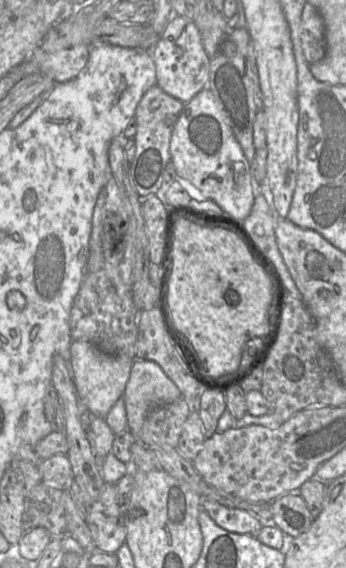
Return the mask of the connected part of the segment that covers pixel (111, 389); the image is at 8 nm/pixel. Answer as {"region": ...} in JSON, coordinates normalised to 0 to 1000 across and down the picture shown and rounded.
{"region":[[[211,599],[202,609],[208,664],[237,711],[266,731],[303,736],[332,710],[355,701],[387,632],[315,623],[246,599]]]}

